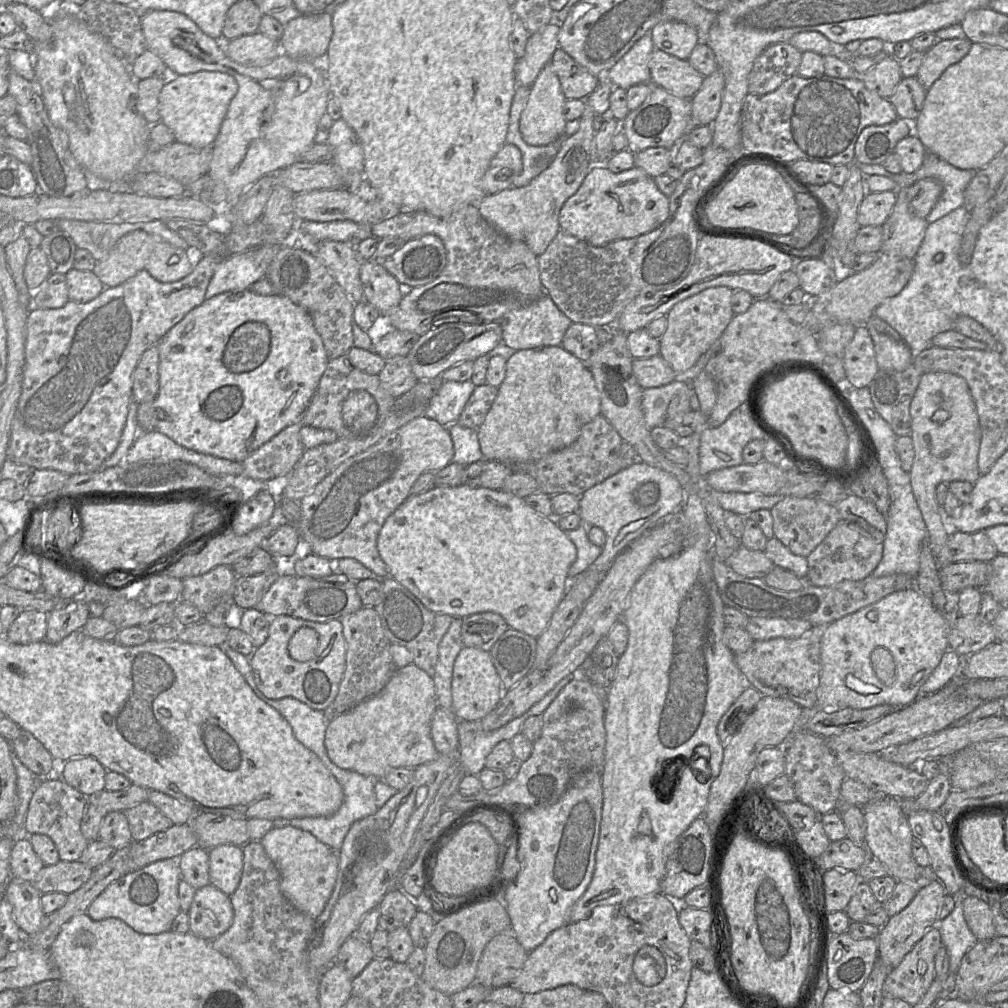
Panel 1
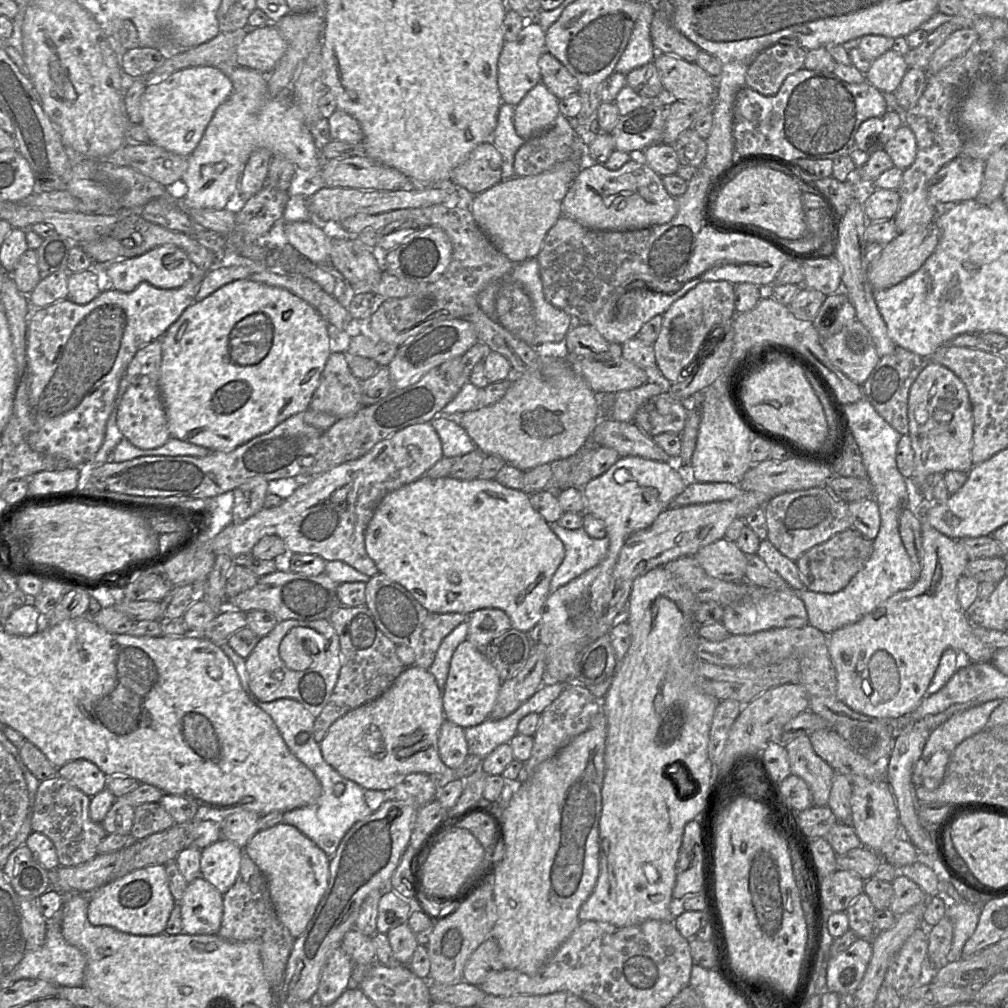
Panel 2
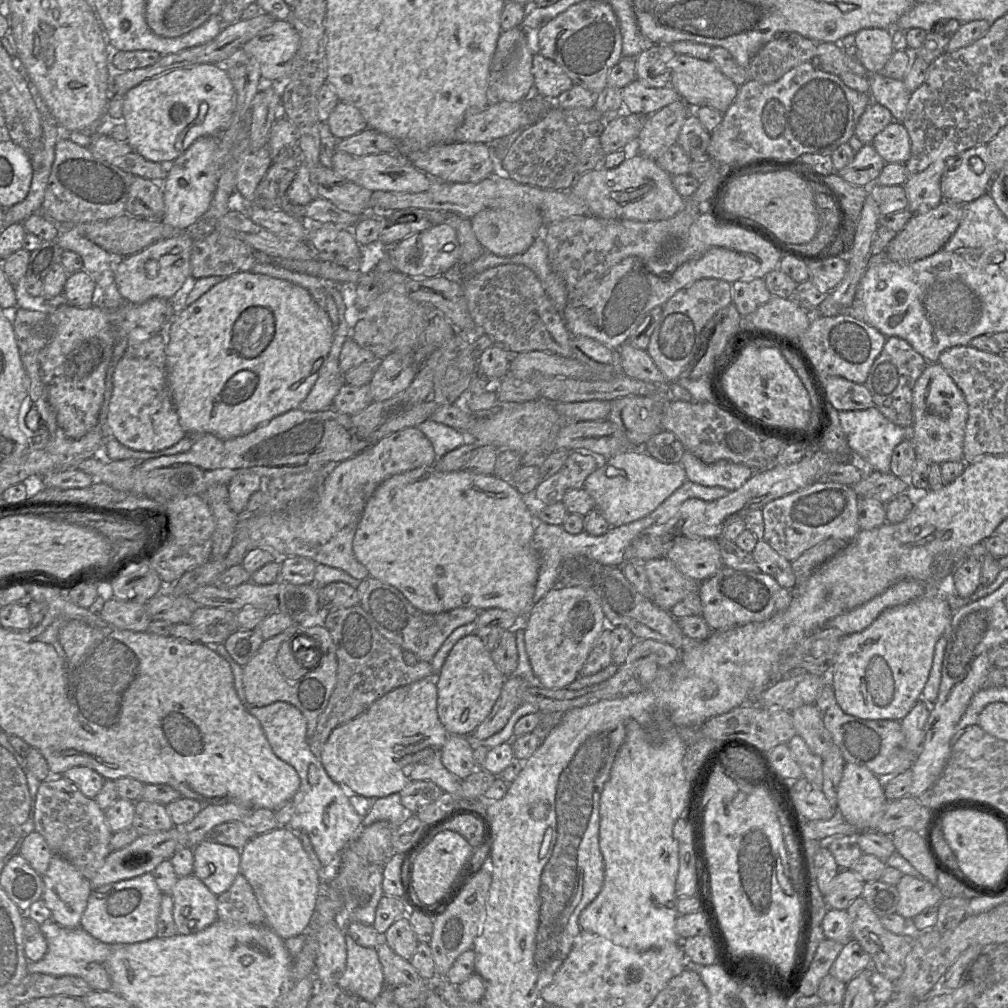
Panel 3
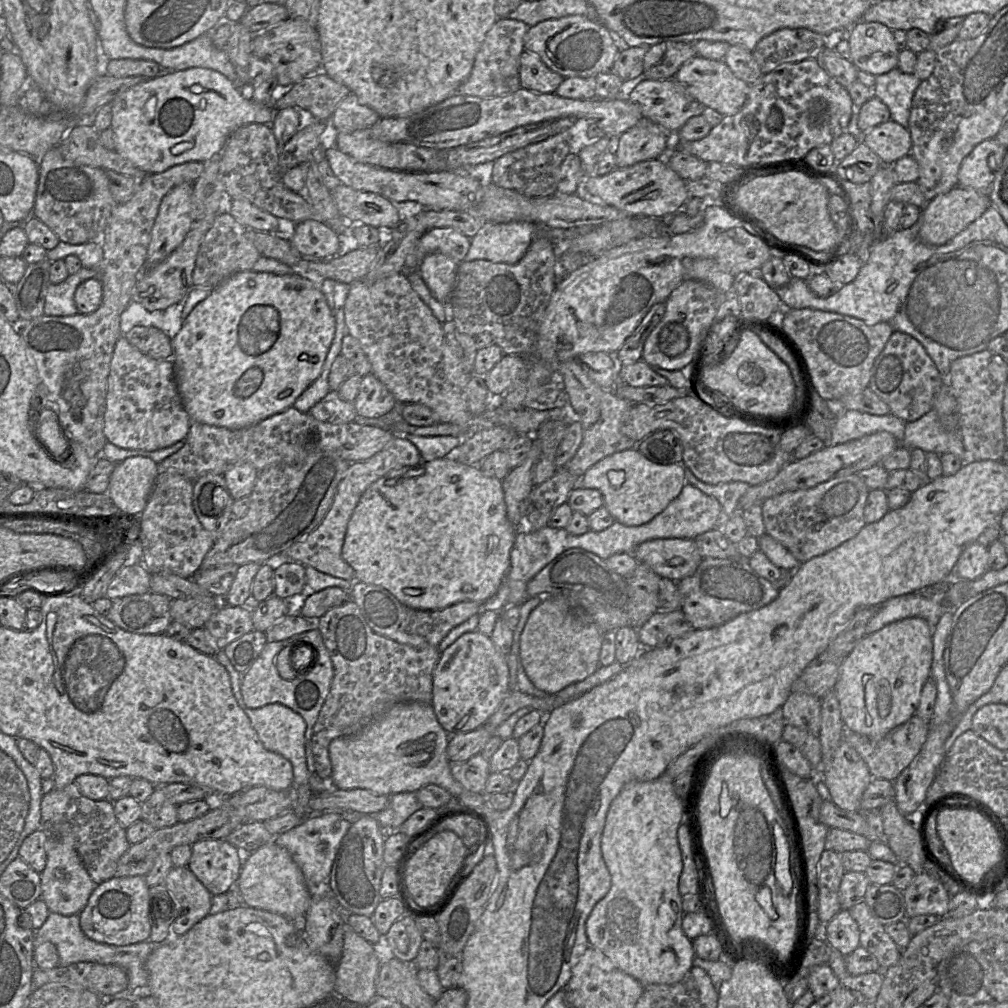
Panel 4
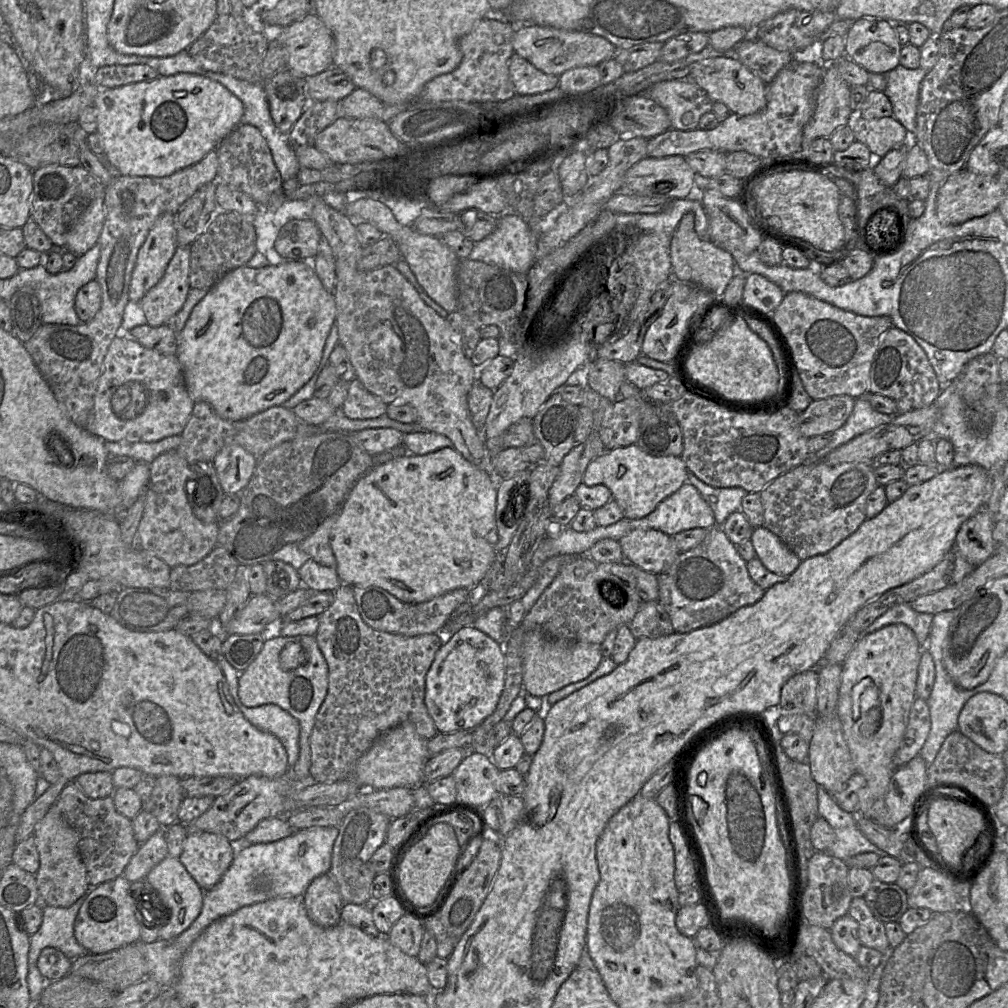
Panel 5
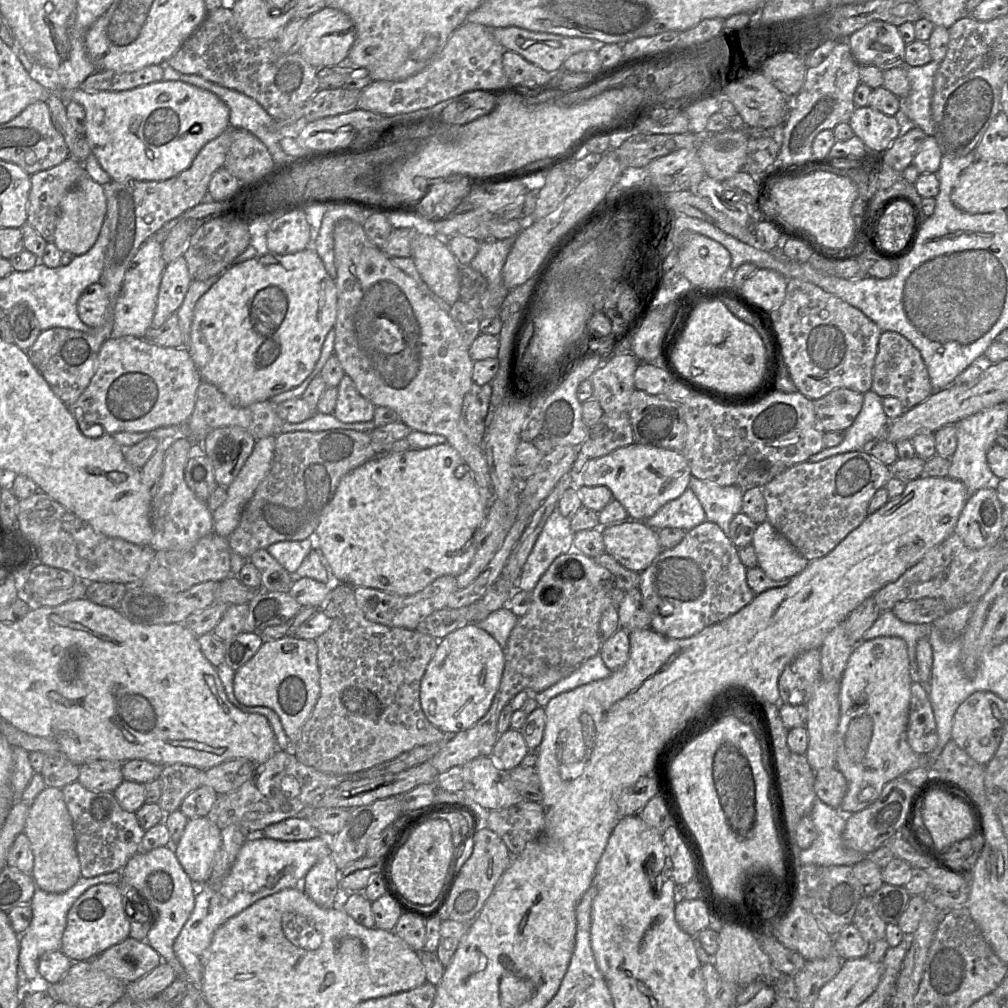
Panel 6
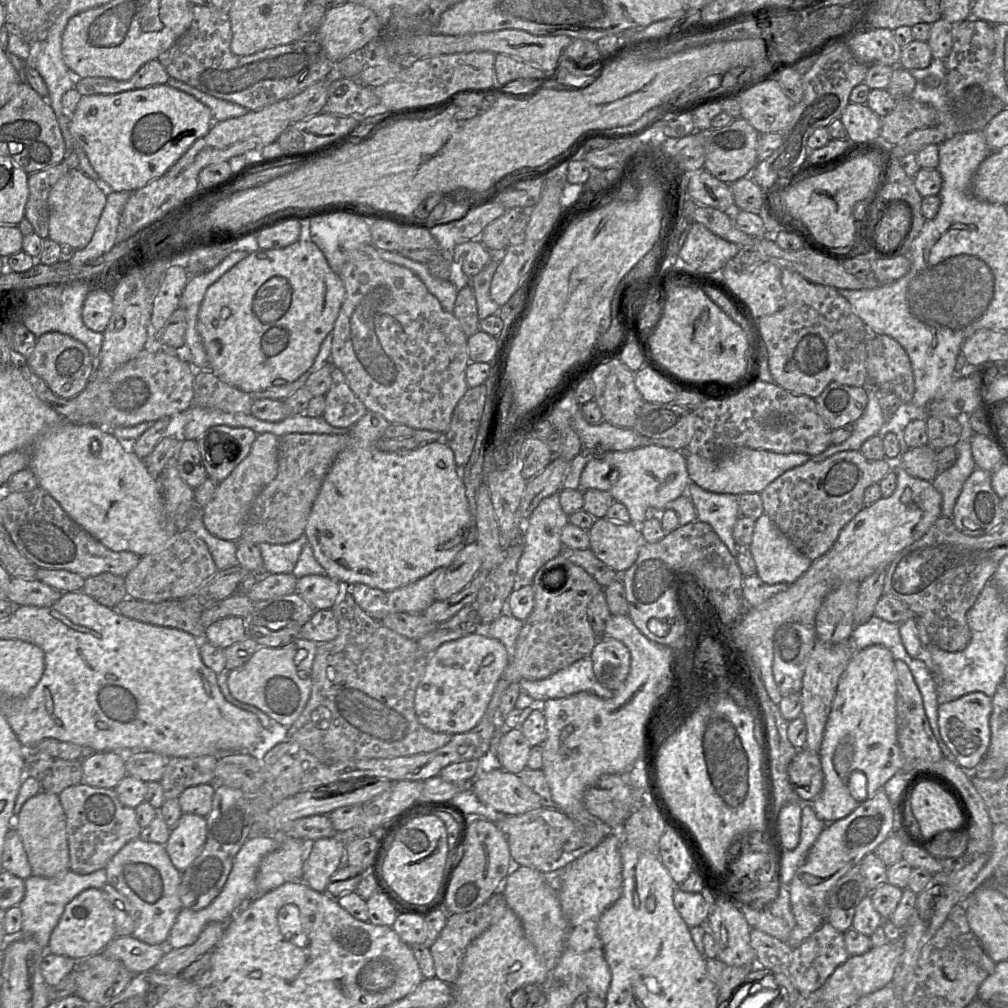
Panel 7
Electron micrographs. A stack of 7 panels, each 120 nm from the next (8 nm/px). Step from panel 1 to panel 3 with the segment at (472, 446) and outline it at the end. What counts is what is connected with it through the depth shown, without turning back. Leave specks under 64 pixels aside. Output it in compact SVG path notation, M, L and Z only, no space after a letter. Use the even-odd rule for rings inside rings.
M430 418L417 426L433 445L436 461L448 452L468 443L468 437L450 427Z

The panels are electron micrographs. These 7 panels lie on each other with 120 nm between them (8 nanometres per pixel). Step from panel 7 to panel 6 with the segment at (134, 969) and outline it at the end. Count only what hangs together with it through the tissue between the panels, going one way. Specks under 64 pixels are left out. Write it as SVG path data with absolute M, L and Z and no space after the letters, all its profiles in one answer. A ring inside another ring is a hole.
M129 937L90 961L107 974L125 983L131 983L159 966L162 957L146 941Z

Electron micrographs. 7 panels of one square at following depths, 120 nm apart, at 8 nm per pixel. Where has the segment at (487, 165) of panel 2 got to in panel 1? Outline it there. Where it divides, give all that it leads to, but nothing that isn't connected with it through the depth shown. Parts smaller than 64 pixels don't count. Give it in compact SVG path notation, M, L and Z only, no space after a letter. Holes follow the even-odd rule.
M505 144L491 160L480 181L484 194L496 194L513 187L513 180L521 173L523 160L521 150L513 144Z

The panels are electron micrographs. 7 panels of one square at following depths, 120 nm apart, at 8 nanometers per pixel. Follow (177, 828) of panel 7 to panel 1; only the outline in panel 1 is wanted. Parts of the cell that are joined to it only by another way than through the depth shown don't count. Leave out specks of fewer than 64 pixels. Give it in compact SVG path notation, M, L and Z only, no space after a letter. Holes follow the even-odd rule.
M222 844L209 850L210 884L230 896L237 889L243 871L242 847Z

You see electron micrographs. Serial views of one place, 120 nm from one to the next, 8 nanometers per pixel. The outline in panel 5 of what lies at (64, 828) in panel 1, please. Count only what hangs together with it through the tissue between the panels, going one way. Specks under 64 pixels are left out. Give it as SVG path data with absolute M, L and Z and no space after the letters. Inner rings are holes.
M71 781L63 788L55 805L78 834L78 849L89 883L100 885L122 876L140 844L134 836L132 820L117 811L112 796L92 799Z

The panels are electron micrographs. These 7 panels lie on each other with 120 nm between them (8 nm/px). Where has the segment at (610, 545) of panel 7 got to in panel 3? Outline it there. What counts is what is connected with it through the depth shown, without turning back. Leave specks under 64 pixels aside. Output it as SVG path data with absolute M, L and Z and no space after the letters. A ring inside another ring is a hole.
M717 539L678 540L667 552L666 558L683 574L699 582L724 567Z

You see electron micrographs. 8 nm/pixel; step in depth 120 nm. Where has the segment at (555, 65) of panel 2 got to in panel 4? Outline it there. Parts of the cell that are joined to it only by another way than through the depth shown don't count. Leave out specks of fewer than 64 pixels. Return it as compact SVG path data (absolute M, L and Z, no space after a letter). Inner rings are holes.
M524 50L520 56L520 85L522 88L541 93L555 93L564 77L551 70L530 50Z

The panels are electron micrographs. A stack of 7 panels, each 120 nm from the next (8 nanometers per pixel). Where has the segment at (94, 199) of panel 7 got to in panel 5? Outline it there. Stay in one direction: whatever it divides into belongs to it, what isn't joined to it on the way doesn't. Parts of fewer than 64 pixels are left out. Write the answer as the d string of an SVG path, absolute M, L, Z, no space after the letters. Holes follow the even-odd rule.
M104 198L91 201L66 233L65 249L80 257L98 242L105 221Z

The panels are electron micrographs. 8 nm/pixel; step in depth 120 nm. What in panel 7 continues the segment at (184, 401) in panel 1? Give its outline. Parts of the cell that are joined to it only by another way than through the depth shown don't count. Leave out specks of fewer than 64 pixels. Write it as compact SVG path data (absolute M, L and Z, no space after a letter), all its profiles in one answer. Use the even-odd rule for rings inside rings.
M299 239L282 249L259 249L250 253L213 283L201 302L197 317L197 331L207 354L209 369L223 382L249 394L271 387L284 386L297 380L312 366L323 340L333 330L344 297L345 288L342 278L330 268L322 251L311 240Z

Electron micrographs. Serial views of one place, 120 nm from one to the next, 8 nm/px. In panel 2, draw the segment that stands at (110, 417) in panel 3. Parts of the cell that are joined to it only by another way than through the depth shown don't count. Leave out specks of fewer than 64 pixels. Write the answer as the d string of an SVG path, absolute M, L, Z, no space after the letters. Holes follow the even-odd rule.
M129 385L118 406L117 426L122 436L140 449L154 449L171 437L159 386Z

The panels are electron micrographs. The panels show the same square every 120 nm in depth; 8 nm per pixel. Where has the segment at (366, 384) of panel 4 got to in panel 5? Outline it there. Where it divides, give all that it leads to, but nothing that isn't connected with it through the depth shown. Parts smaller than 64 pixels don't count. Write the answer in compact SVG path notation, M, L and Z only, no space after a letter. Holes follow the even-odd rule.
M354 379L349 382L348 395L340 410L350 419L372 419L384 415L387 407L381 398Z

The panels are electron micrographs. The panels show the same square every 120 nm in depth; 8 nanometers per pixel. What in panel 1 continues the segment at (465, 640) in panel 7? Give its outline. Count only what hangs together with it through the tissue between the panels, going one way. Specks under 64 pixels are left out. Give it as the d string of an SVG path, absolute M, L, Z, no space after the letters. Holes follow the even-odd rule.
M464 646L453 666L452 712L458 720L479 721L500 701L504 690L489 651Z

